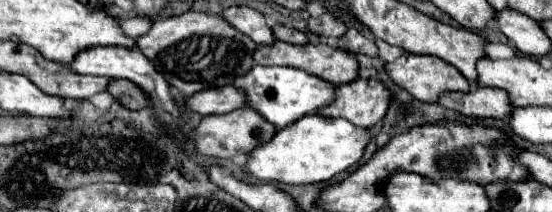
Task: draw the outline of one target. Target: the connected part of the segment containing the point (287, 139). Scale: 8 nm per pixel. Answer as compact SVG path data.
M305 115L299 121L279 129L271 141L257 145L247 153L243 171L259 181L277 181L285 185L307 185L329 181L337 173L353 167L371 139L369 129L359 129L347 119L331 119L321 115Z

